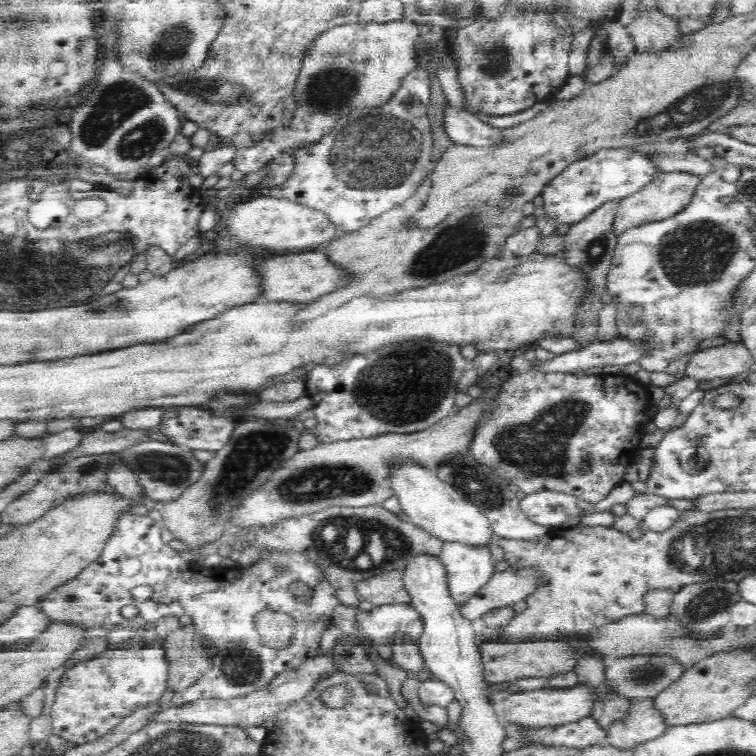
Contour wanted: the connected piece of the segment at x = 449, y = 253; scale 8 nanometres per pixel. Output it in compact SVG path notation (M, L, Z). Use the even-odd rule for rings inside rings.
M432 76L433 94L431 95L431 105L428 109L429 119L433 126L432 134L432 152L430 154L430 166L427 167L426 176L422 178L422 184L418 186L418 190L414 192L414 196L406 198L402 204L394 206L391 210L382 212L378 216L374 216L366 226L362 226L358 230L352 232L341 232L337 238L325 244L328 249L329 257L334 262L340 262L342 266L349 267L349 270L357 271L361 274L360 282L346 285L344 289L335 290L333 293L327 294L325 297L316 299L314 306L310 306L310 310L306 310L306 314L302 314L302 318L316 318L320 314L326 314L332 308L342 306L342 303L348 302L362 294L382 295L385 292L395 292L404 290L404 288L412 286L426 286L426 284L442 282L443 279L452 278L454 274L466 274L467 271L475 270L478 264L484 258L494 256L496 252L500 252L500 248L504 248L508 237L516 230L516 226L524 220L524 212L520 207L510 210L510 208L498 208L498 206L490 206L490 204L474 204L474 206L466 206L466 208L458 208L454 212L448 214L448 218L444 222L448 224L436 224L432 228L416 228L414 222L416 214L422 210L422 206L426 206L430 190L432 190L433 174L436 173L437 164L441 161L444 153L450 152L456 145L447 133L445 127L445 110L448 107L447 98L443 93L441 84L437 82L436 77Z

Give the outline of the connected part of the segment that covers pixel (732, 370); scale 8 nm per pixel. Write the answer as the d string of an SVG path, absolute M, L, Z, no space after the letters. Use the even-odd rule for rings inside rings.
M729 340L721 346L712 346L692 354L685 372L687 376L692 376L698 381L708 381L714 378L731 378L734 375L749 369L754 362L755 360L753 359L750 350L748 350L748 347L743 341L733 342Z

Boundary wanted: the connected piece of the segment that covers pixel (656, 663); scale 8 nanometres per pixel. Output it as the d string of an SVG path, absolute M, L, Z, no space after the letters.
M635 655L632 657L619 657L613 665L607 667L606 676L617 694L624 694L629 700L634 696L656 696L665 690L674 680L682 674L684 668L669 656Z

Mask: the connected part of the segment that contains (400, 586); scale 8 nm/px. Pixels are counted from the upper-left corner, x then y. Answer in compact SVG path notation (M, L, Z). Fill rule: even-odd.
M395 569L381 572L374 578L361 582L357 588L362 600L378 604L409 603L411 596L403 581L403 571Z

